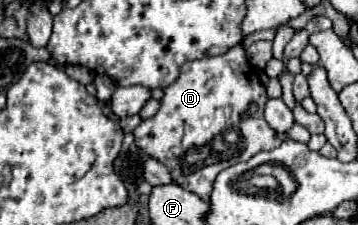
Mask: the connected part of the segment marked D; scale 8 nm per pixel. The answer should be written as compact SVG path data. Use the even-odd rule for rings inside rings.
M239 44L221 56L185 62L179 78L163 90L157 114L135 128L135 144L165 164L175 184L209 202L217 172L281 144L277 132L263 118L265 102L267 92L259 72L249 64L245 48ZM251 104L257 104L257 110L243 118Z

